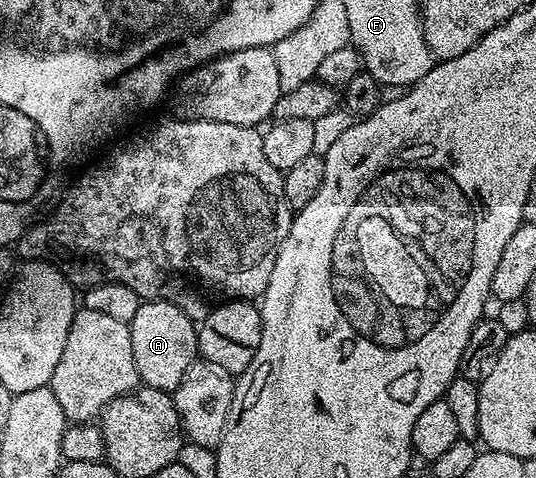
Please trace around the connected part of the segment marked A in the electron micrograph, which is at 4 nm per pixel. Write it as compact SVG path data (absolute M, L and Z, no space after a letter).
M141 301L130 328L130 348L134 348L134 364L141 383L150 388L174 392L186 376L186 368L198 358L197 323L182 308L169 302Z

